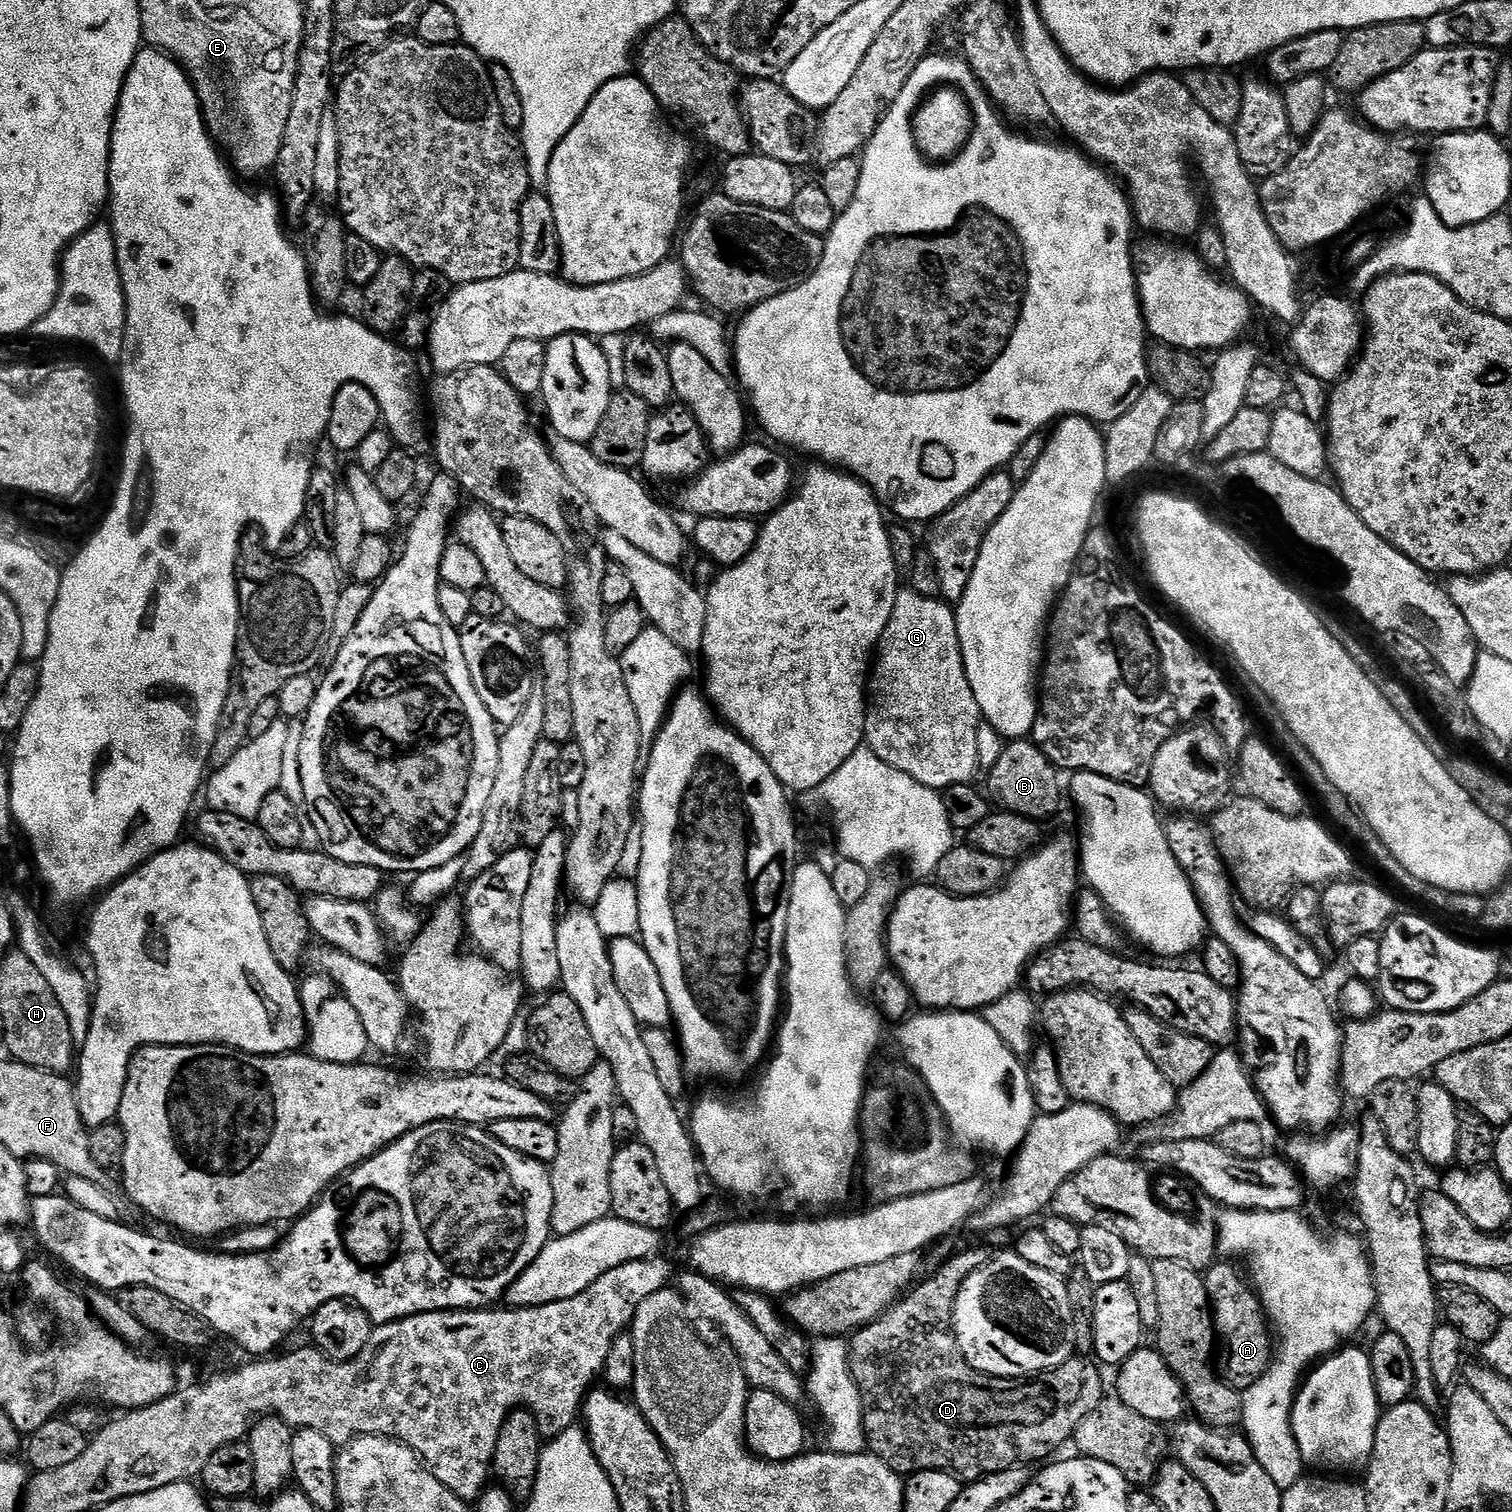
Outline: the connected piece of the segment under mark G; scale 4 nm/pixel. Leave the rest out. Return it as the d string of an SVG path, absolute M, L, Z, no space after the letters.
M911 586L896 593L894 610L880 643L876 645L870 683L866 688L868 717L864 723L866 746L882 762L910 774L922 786L943 790L959 784L971 784L978 776L978 730L982 723L974 690L966 678L962 650L958 642L956 614L951 603L935 596L918 594Z

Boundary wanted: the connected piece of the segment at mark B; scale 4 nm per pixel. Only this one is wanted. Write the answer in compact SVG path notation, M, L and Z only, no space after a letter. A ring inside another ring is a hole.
M1021 738L1005 745L1001 758L998 758L998 762L987 773L987 791L996 792L1001 809L1030 817L1037 822L1045 822L1060 806L1058 775L1059 769L1046 758L1041 748L1031 739Z

